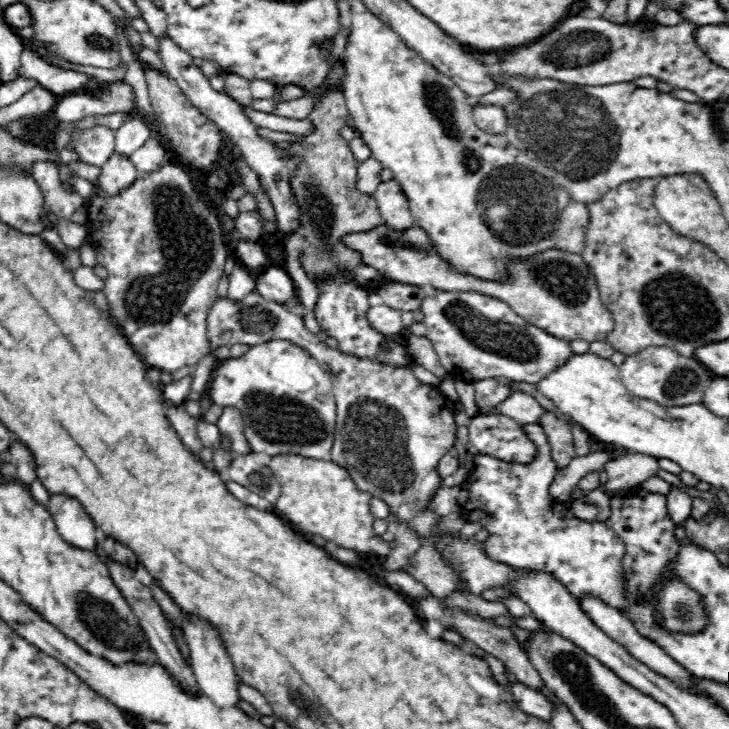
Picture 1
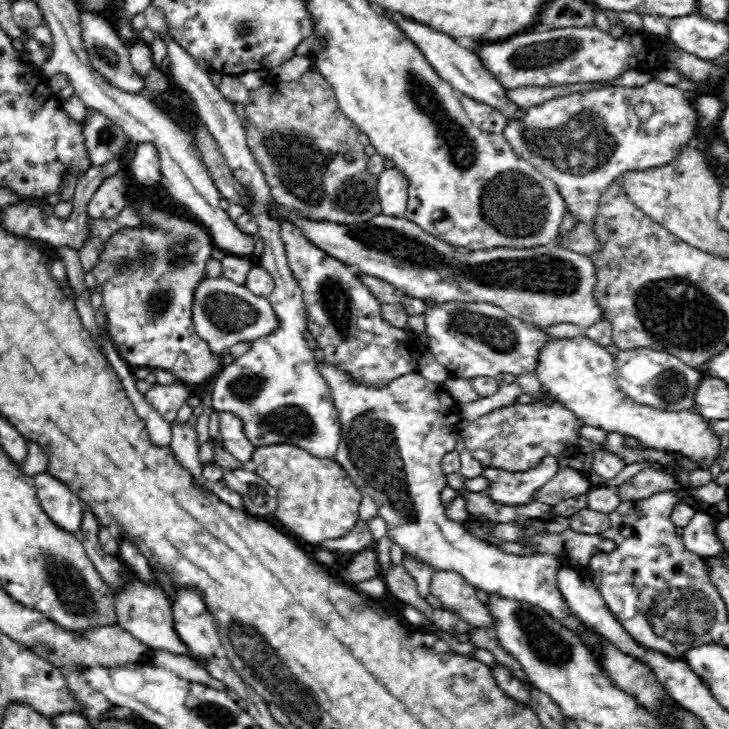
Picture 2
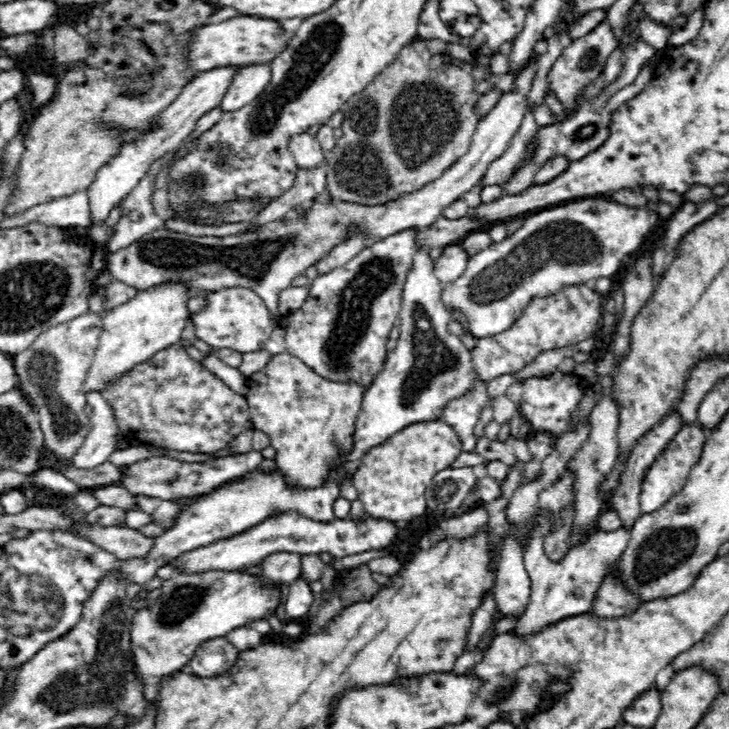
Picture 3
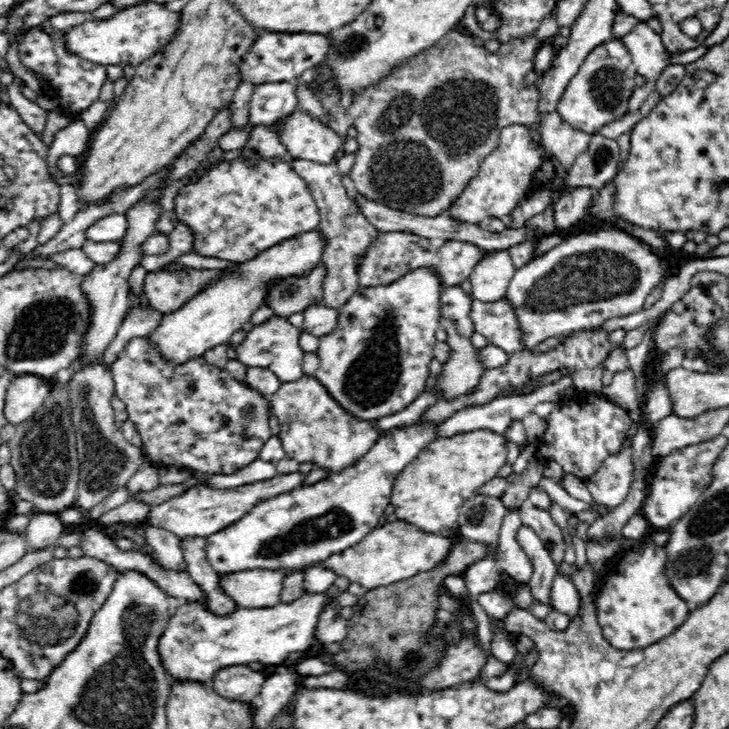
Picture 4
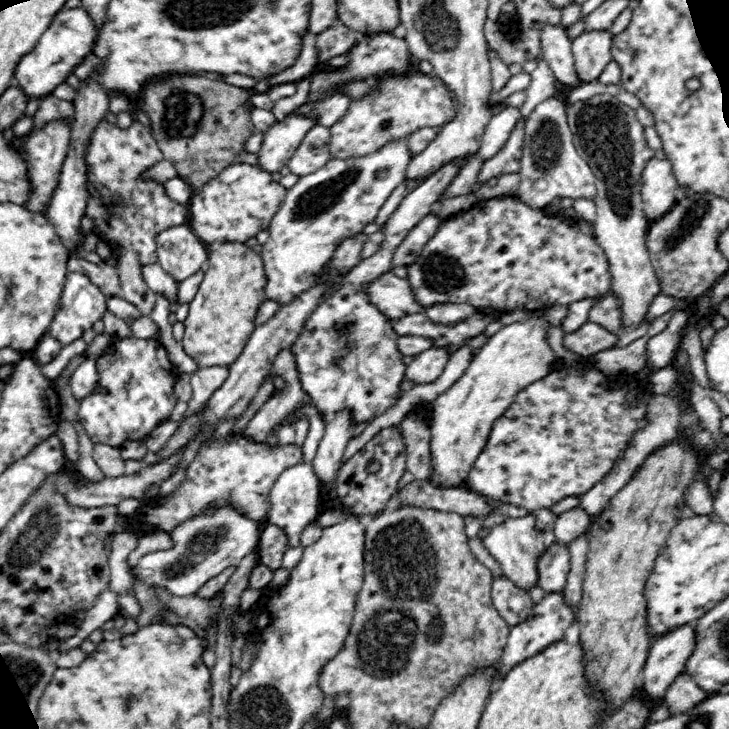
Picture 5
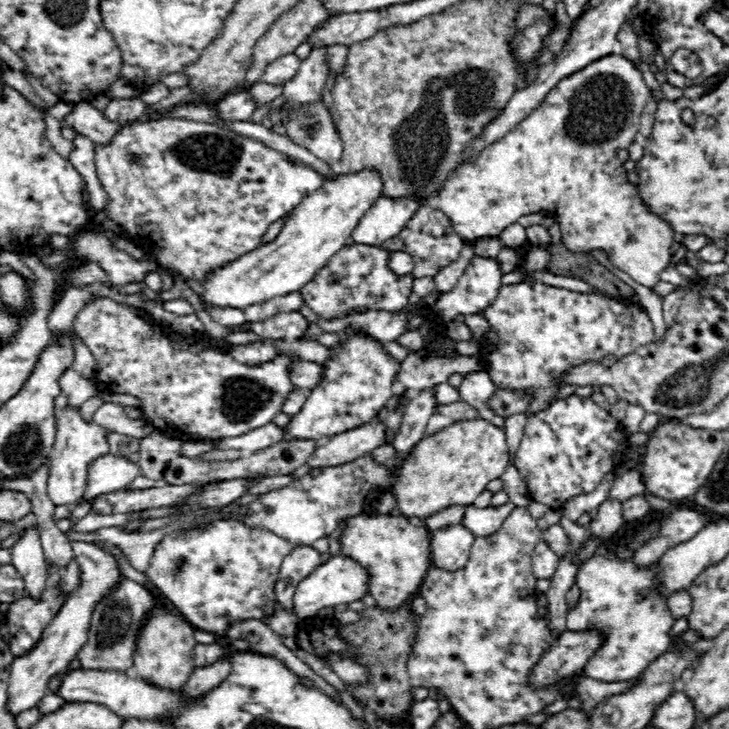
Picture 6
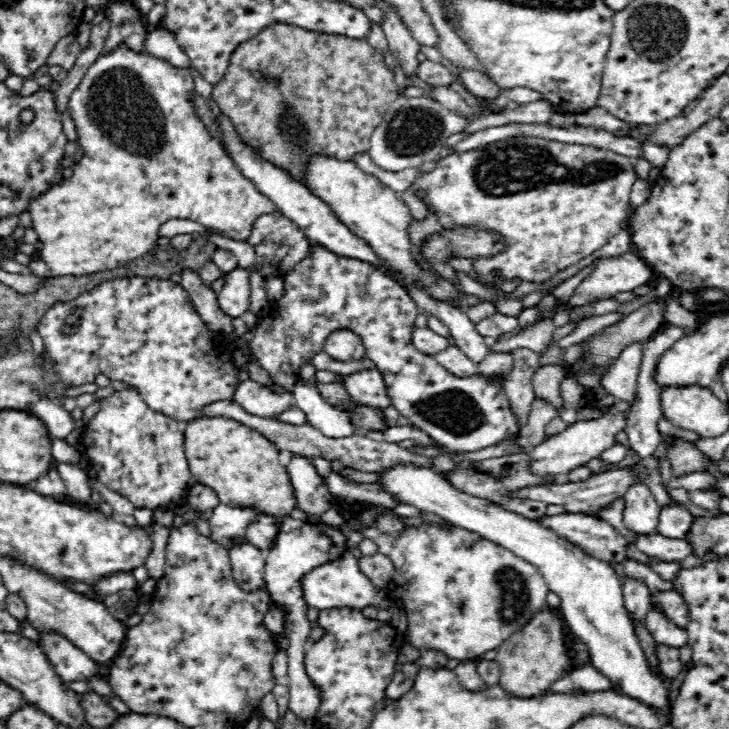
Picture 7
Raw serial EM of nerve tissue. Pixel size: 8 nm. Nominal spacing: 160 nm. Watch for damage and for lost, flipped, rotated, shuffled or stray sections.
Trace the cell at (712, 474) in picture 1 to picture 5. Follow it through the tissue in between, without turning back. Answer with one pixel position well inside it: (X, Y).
(517, 356)

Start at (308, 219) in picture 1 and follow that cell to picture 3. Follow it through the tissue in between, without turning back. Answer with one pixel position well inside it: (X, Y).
(411, 124)

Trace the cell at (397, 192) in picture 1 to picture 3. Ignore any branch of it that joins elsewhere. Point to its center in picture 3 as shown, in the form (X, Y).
(307, 152)

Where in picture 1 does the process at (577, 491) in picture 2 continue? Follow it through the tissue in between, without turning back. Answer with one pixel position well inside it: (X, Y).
(561, 446)

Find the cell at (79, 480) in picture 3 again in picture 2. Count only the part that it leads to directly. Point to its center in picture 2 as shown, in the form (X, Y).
(649, 481)

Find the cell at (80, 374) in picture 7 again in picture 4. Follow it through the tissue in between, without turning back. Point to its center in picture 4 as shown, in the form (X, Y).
(499, 322)

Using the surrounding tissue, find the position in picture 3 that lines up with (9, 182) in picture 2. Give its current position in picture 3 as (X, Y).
(694, 163)

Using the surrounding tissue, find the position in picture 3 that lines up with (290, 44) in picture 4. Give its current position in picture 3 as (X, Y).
(281, 27)

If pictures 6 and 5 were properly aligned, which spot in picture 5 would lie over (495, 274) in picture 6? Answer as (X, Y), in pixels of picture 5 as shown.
(280, 510)

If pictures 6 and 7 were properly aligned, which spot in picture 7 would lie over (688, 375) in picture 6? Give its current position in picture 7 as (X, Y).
(21, 365)

